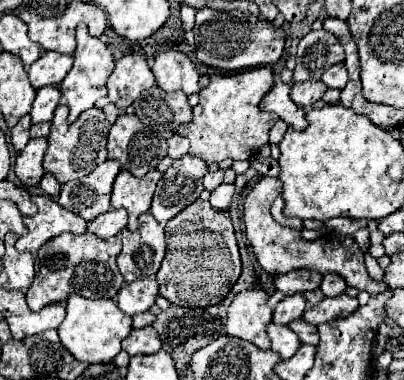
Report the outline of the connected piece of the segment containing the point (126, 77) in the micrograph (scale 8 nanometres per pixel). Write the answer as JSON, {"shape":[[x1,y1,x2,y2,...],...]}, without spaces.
{"shape":[[124,54,108,78,108,98,118,108,128,108,144,90,152,88,154,74,138,54]]}

